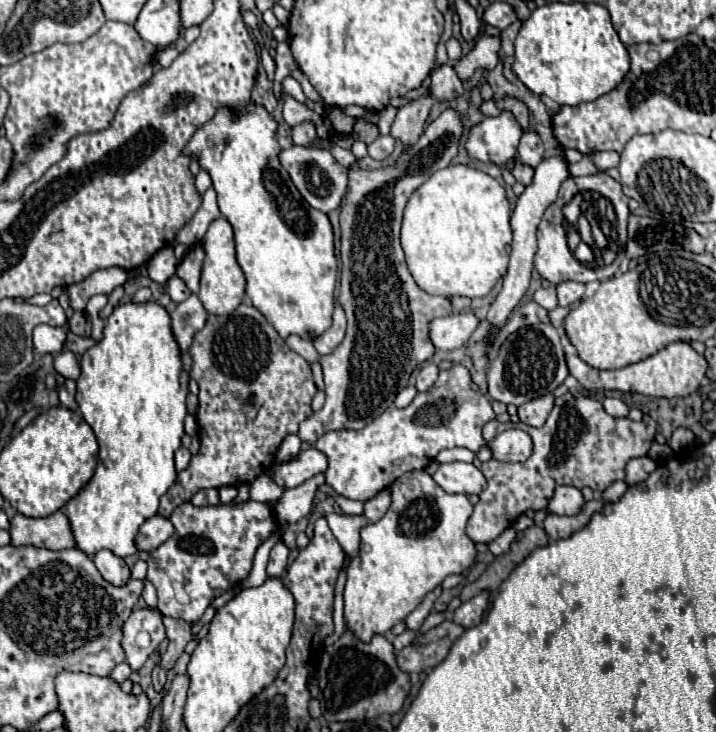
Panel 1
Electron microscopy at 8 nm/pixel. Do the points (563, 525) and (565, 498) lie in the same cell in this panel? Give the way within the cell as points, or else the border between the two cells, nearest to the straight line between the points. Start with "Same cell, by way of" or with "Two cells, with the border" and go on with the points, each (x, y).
Two cells, with the border (548, 513), (558, 514), (559, 516), (577, 515), (582, 512), (582, 507), (584, 507), (586, 502)

